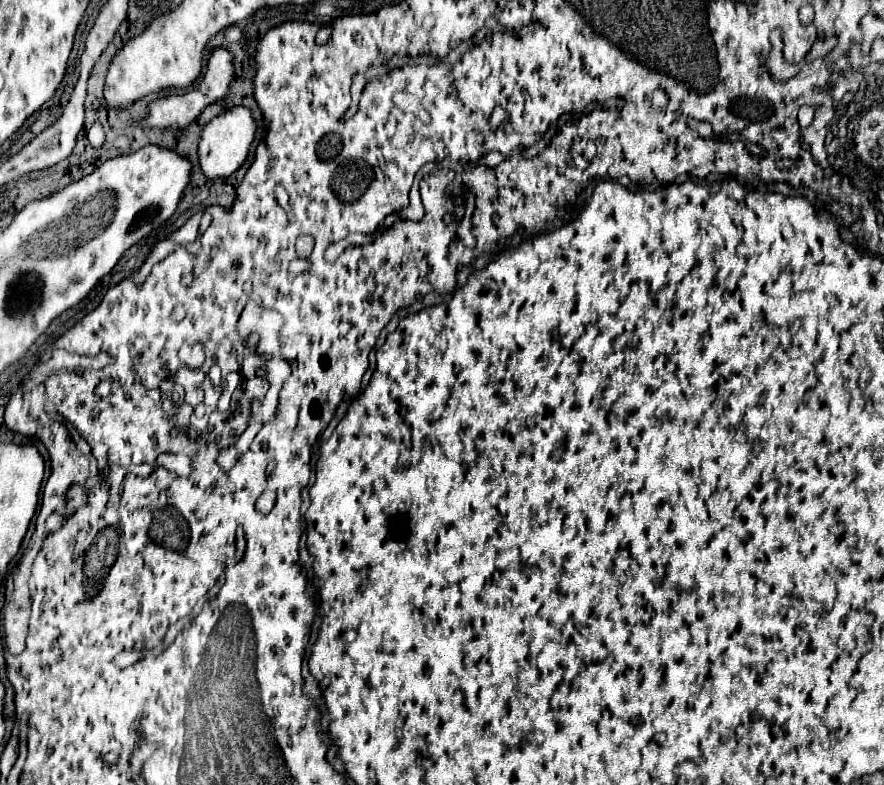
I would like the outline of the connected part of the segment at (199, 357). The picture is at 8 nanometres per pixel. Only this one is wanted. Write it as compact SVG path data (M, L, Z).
M183 346L178 356L180 361L190 369L201 368L205 361L205 354L201 354L201 346Z

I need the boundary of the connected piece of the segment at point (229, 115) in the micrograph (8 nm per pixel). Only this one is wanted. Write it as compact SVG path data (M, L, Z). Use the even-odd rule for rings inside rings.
M232 107L232 109L224 111L222 115L214 117L202 129L202 137L200 137L200 143L198 143L202 173L208 179L226 179L226 177L230 177L234 171L238 171L244 165L244 161L250 153L250 147L254 143L254 135L256 135L256 123L252 119L250 109L246 109L246 107Z

